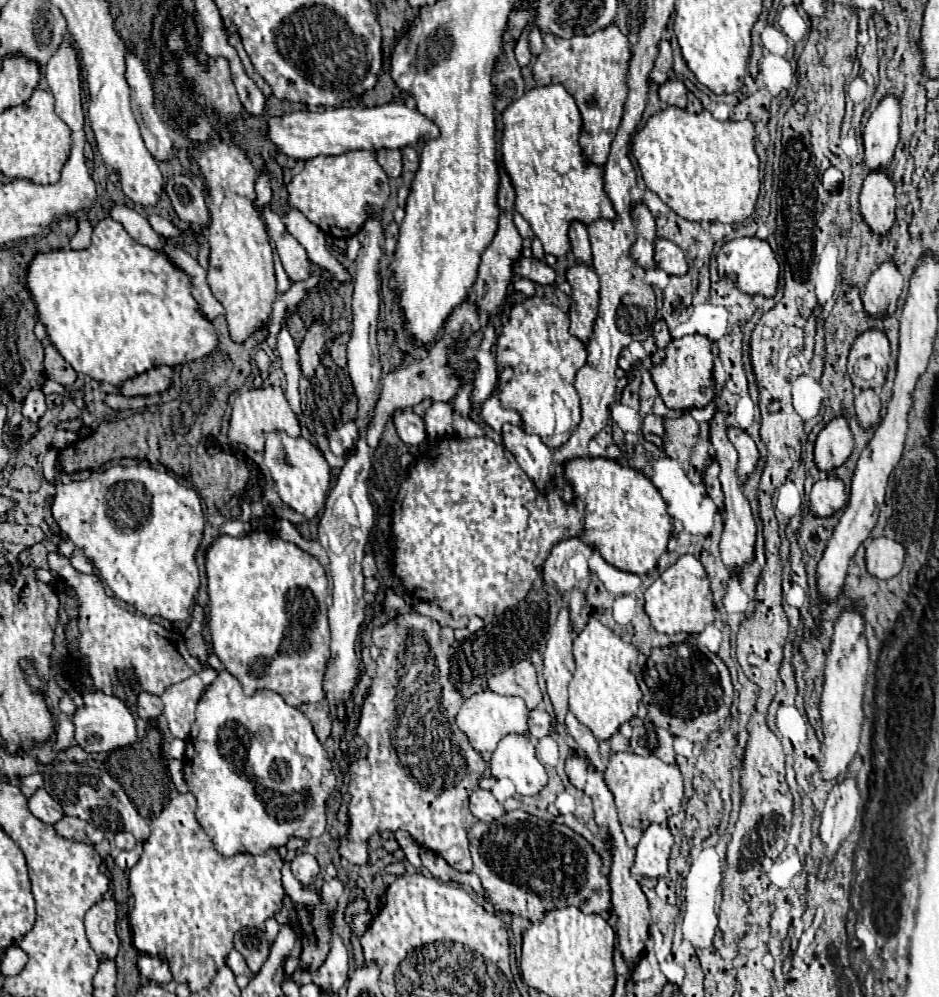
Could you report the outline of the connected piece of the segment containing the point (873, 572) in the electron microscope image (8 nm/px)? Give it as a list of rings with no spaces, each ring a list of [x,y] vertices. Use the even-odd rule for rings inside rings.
[[[874,538],[866,546],[866,570],[870,576],[888,580],[900,574],[904,564],[902,544],[888,538]]]

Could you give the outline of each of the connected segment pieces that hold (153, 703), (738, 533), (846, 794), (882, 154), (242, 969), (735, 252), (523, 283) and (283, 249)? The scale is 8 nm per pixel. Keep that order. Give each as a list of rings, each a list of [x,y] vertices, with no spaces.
[[[140,690],[138,694],[138,714],[144,720],[154,720],[162,714],[162,700],[156,694],[146,694],[146,690]]]
[[[716,410],[714,418],[710,420],[710,442],[716,450],[716,460],[720,462],[720,484],[724,492],[724,532],[720,540],[720,554],[730,572],[738,572],[752,556],[754,556],[754,542],[756,542],[756,524],[754,516],[748,504],[748,498],[740,490],[740,480],[736,476],[736,462],[738,452],[734,450],[732,442],[726,436],[726,424],[724,424],[724,412]]]
[[[842,780],[836,784],[826,800],[822,818],[820,818],[820,840],[824,844],[824,856],[820,862],[818,878],[828,878],[832,862],[840,844],[846,840],[858,818],[858,786],[854,780]]]
[[[886,96],[872,112],[864,126],[864,166],[866,170],[886,170],[894,158],[898,144],[900,104],[894,96]]]
[[[234,948],[232,952],[230,952],[230,956],[228,956],[228,962],[226,962],[230,968],[232,968],[232,972],[238,976],[238,974],[244,974],[244,976],[250,976],[250,970],[248,970],[248,966],[246,966],[246,960],[242,958],[242,954]]]
[[[758,238],[732,240],[722,246],[722,250],[716,256],[716,262],[718,262],[718,274],[722,278],[734,278],[736,288],[742,290],[744,294],[750,294],[750,296],[760,294],[764,298],[772,298],[776,294],[780,266],[766,240],[758,240]]]
[[[518,278],[518,280],[514,280],[514,282],[512,282],[512,286],[514,286],[518,292],[526,294],[526,296],[534,296],[534,292],[536,292],[534,282],[532,282],[532,280],[528,280],[528,278]]]
[[[270,206],[264,208],[262,216],[268,226],[268,234],[276,242],[276,250],[280,254],[280,260],[282,260],[282,266],[284,266],[288,278],[292,282],[308,280],[312,276],[312,272],[310,272],[310,260],[308,260],[304,246],[292,234],[286,232],[284,222],[280,220],[280,216],[276,212],[270,210]]]

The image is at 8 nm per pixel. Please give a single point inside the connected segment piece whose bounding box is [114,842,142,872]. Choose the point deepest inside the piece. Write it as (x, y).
(125, 859)

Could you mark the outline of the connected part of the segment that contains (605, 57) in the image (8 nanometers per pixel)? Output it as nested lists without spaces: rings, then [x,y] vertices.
[[[610,24],[604,30],[598,30],[590,36],[574,36],[570,40],[552,38],[552,34],[544,36],[544,50],[536,58],[532,72],[534,80],[540,86],[546,84],[562,84],[582,114],[582,134],[580,146],[584,160],[596,166],[604,166],[610,154],[610,144],[620,126],[622,106],[626,100],[626,70],[630,60],[630,44],[628,38],[618,30],[616,24]]]

